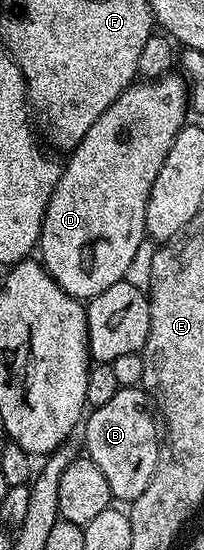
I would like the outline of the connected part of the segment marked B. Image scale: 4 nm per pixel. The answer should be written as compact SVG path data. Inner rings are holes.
M138 386L121 387L116 392L116 396L112 396L112 400L108 400L108 404L93 407L85 415L84 430L85 426L85 457L90 458L92 464L96 464L96 468L100 468L100 472L104 472L104 480L108 480L111 499L118 501L119 498L120 501L126 502L122 504L133 504L140 496L140 492L144 492L148 488L148 484L156 472L160 449L160 426L152 413L152 403L146 391Z

